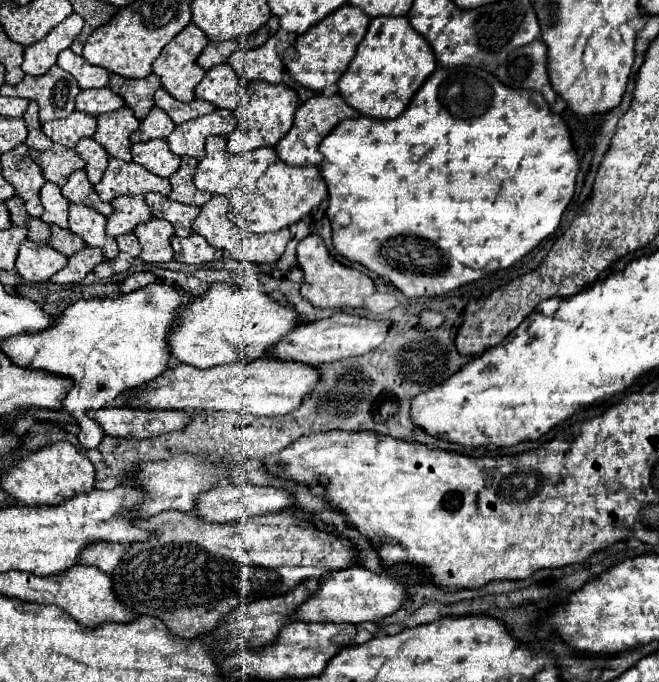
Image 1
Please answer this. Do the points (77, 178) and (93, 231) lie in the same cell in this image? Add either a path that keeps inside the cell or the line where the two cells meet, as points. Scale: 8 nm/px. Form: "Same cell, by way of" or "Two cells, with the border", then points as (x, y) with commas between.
Two cells, with the border (71, 203), (83, 204), (107, 217)

